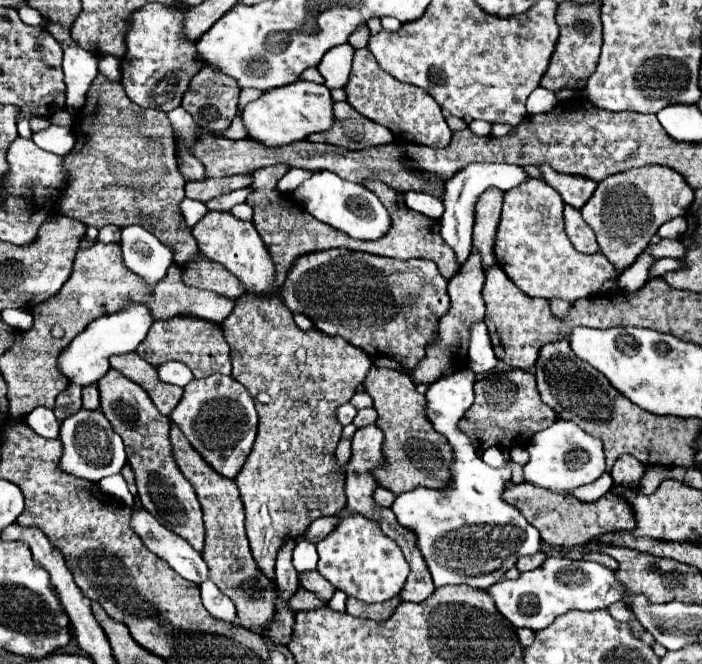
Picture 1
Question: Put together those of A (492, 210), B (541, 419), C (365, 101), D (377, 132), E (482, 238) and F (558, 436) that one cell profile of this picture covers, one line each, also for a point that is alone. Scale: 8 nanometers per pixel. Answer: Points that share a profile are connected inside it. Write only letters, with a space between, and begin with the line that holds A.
A E
B
C
D
F

